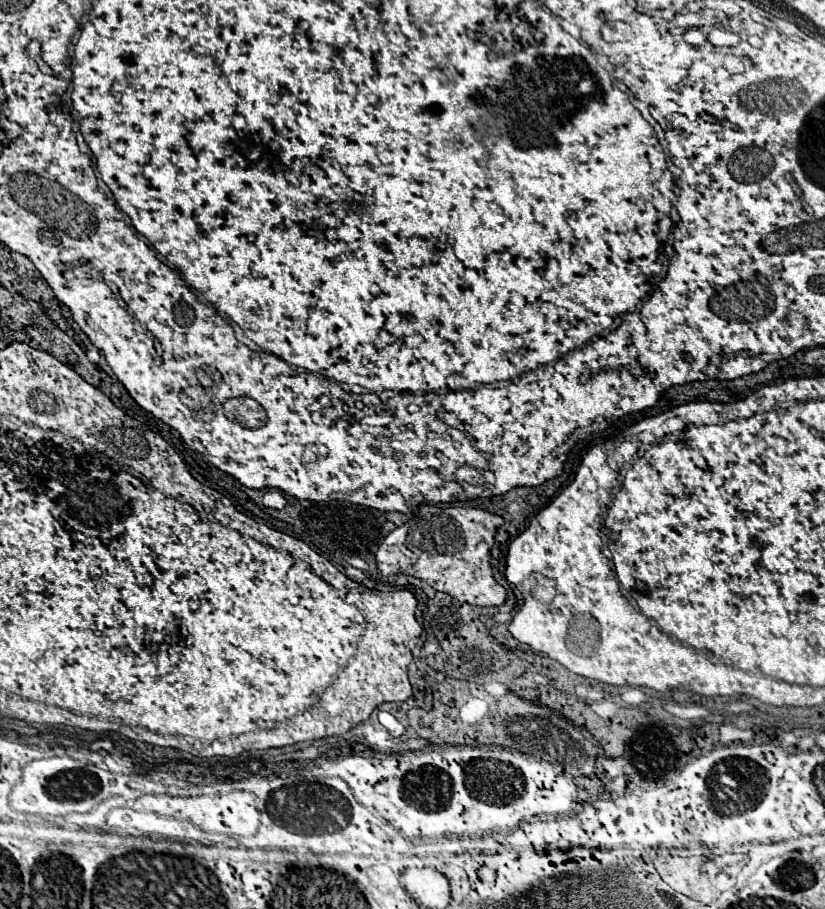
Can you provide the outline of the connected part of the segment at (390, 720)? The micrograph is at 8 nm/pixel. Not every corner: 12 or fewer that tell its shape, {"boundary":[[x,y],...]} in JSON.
{"boundary":[[379,711],[379,723],[401,737],[405,727],[387,711]]}

